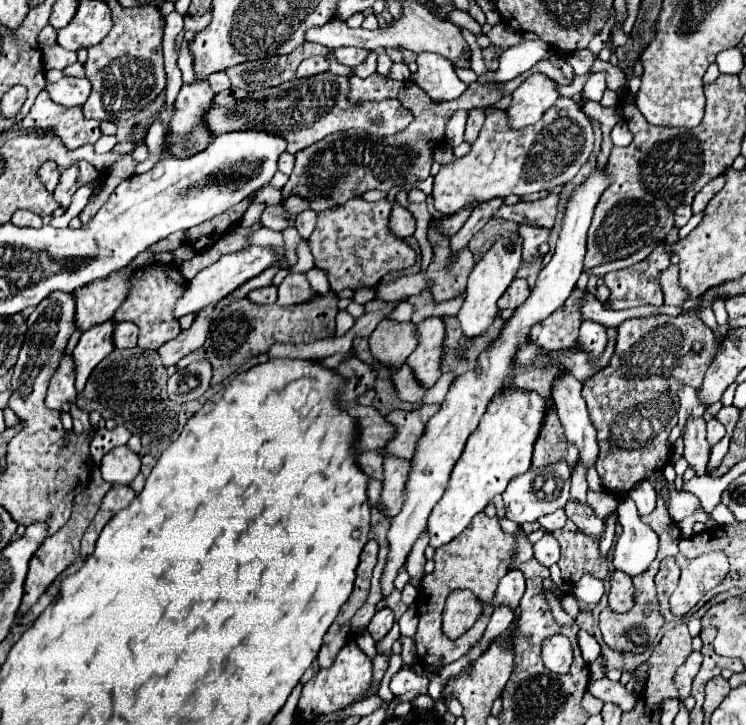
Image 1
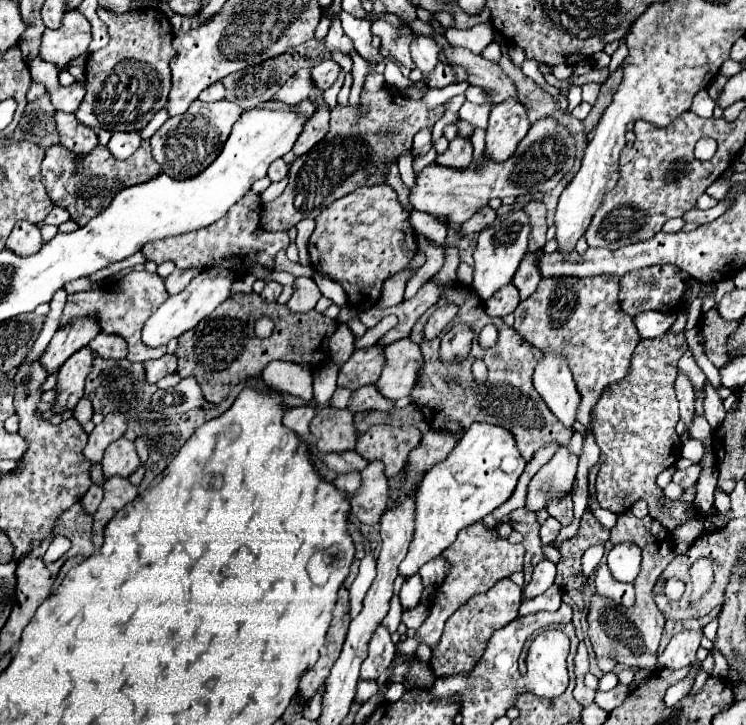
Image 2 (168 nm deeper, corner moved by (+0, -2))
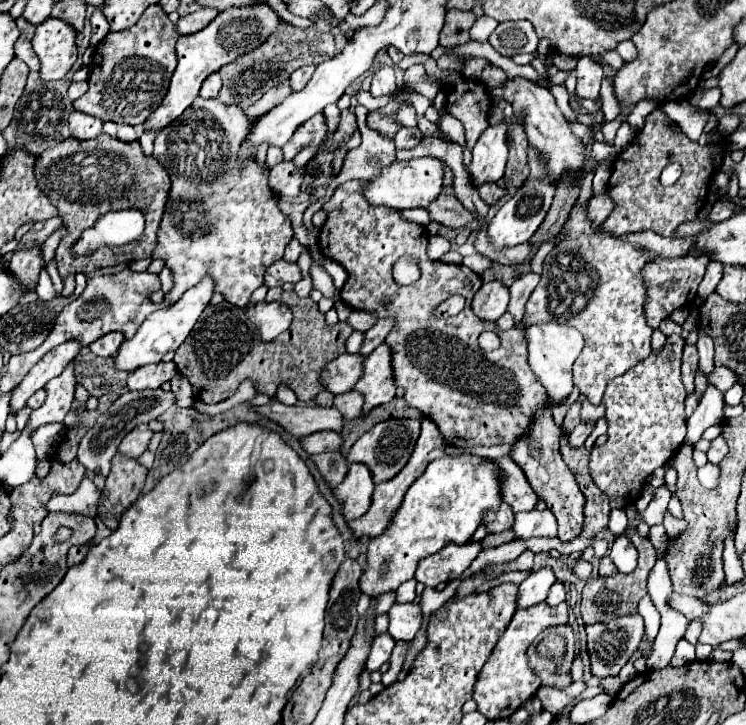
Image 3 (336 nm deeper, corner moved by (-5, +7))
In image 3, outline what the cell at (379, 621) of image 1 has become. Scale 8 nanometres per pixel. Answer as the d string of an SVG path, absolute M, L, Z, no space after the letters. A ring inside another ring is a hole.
M386 632L386 634L380 634L374 638L372 642L372 650L368 654L368 660L366 660L366 670L372 672L372 670L378 670L384 662L390 660L390 654L394 650L394 640L392 636Z

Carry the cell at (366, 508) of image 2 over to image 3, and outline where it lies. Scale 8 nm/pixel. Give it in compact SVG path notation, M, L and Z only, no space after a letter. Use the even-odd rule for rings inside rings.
M350 464L344 482L334 488L334 496L342 506L342 516L346 522L360 518L372 500L372 476L364 464Z

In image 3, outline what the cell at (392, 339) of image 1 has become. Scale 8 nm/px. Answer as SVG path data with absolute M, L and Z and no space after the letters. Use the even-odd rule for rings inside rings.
M342 354L328 362L320 372L322 386L332 394L344 394L352 390L352 384L360 378L364 358L358 354Z

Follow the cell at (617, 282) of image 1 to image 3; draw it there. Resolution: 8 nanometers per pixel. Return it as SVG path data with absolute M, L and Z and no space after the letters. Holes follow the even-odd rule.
M684 256L684 260L654 260L652 264L648 264L648 268L644 268L644 280L648 284L646 316L652 328L658 328L658 324L666 320L672 314L672 310L684 308L696 298L696 288L704 276L708 262L708 256Z

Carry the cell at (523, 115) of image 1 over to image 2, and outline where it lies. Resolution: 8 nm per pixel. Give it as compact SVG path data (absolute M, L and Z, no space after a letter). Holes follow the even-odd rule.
M509 97L503 103L497 103L489 115L487 127L487 145L485 151L493 161L505 161L517 147L529 129L529 109L523 101Z

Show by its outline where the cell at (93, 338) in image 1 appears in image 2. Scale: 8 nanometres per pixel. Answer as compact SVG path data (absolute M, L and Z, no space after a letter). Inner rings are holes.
M83 347L79 349L79 353L73 353L65 361L65 365L59 369L59 379L57 379L59 397L53 411L61 413L63 409L73 409L77 405L77 401L83 397L85 377L89 375L95 357L97 355L91 349Z

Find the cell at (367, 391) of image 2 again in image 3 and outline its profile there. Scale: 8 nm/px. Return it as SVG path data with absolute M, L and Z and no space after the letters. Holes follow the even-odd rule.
M350 390L350 392L338 394L334 398L332 406L340 410L340 414L344 416L344 422L350 422L362 414L362 396L360 396L360 392Z

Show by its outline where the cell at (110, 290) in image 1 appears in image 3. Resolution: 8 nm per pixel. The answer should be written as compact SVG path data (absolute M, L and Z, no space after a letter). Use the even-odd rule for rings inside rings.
M72 342L72 344L60 344L60 348L48 352L48 354L28 372L28 376L12 390L10 414L18 414L18 412L26 406L28 398L30 398L36 390L44 388L52 378L60 376L62 370L68 366L68 362L72 362L72 358L80 352L80 348L82 348L80 344Z

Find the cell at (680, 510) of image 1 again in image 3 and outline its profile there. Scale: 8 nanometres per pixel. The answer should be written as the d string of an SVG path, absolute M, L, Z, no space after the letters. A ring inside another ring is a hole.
M674 334L668 336L666 346L660 354L650 354L646 360L638 362L634 368L630 368L626 374L614 378L604 394L604 406L606 406L606 420L608 420L608 440L602 446L594 446L590 454L590 476L592 482L610 498L610 508L628 508L642 492L648 476L654 472L654 468L664 466L682 446L682 440L686 436L686 414L684 414L684 396L686 390L680 380L680 358L682 358L682 346L684 340Z

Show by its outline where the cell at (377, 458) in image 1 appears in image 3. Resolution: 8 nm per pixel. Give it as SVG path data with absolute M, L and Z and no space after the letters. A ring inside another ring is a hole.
M314 432L310 436L300 438L300 446L308 452L308 454L320 454L320 452L332 452L332 450L340 450L340 434L338 432Z

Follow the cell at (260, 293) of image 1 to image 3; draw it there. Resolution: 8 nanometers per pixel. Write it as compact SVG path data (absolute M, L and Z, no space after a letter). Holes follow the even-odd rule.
M278 260L274 262L268 270L266 270L266 286L274 288L274 286L282 286L286 282L296 284L298 280L302 280L302 272L298 264L288 264L286 260Z

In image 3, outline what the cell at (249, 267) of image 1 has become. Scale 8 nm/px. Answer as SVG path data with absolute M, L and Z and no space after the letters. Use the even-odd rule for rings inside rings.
M208 276L196 284L194 288L190 288L188 292L184 292L184 296L168 306L168 308L160 308L156 312L152 312L144 324L138 328L138 332L130 338L130 340L124 340L122 346L120 346L120 352L116 354L114 358L114 368L116 370L124 370L124 372L134 372L136 368L140 366L146 366L146 364L154 364L154 362L160 362L164 354L168 352L176 352L182 342L186 340L186 336L190 334L192 326L196 324L198 316L202 314L202 310L206 308L210 296L214 294L214 288L212 288L212 280L208 280Z

